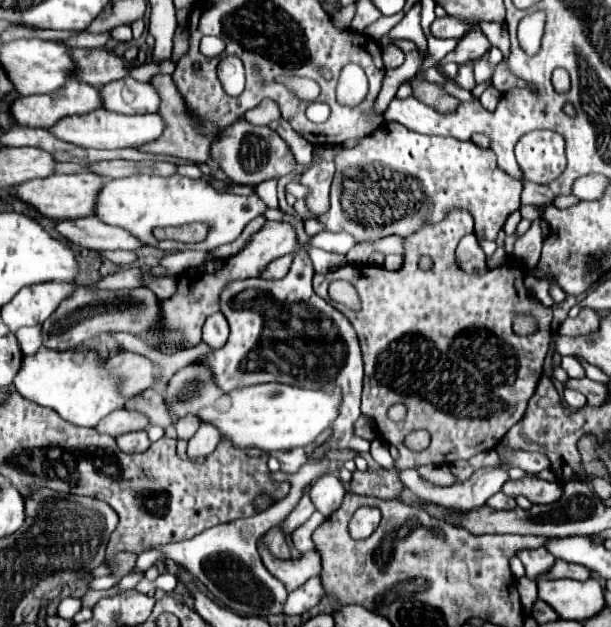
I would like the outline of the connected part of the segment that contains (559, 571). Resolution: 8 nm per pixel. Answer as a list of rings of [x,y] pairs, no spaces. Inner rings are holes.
[[[557,559],[557,567],[553,567],[553,575],[549,579],[577,579],[577,581],[587,581],[591,577],[591,571],[583,565],[575,563],[565,563]]]

